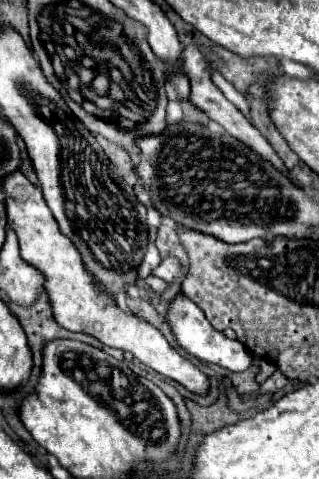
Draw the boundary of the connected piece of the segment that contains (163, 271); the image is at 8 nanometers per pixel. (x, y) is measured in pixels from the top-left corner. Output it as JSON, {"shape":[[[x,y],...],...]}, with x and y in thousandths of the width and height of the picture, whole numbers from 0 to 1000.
{"shape":[[[520,539],[495,559],[476,564],[476,576],[495,576],[520,589],[539,589],[552,576],[558,576],[564,559],[558,559],[558,543],[552,539]]]}

